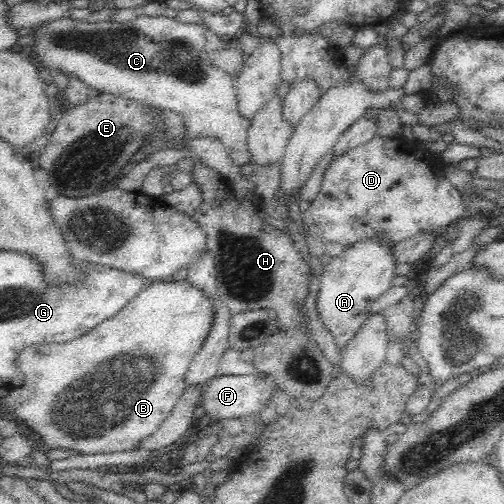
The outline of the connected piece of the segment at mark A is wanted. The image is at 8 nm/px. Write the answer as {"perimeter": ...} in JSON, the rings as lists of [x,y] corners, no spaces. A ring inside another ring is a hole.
{"perimeter":[[[364,240],[346,247],[340,256],[332,258],[330,264],[322,268],[316,292],[316,311],[326,331],[333,336],[338,350],[342,350],[360,332],[372,314],[366,309],[391,287],[396,266],[392,246],[379,240]]]}

